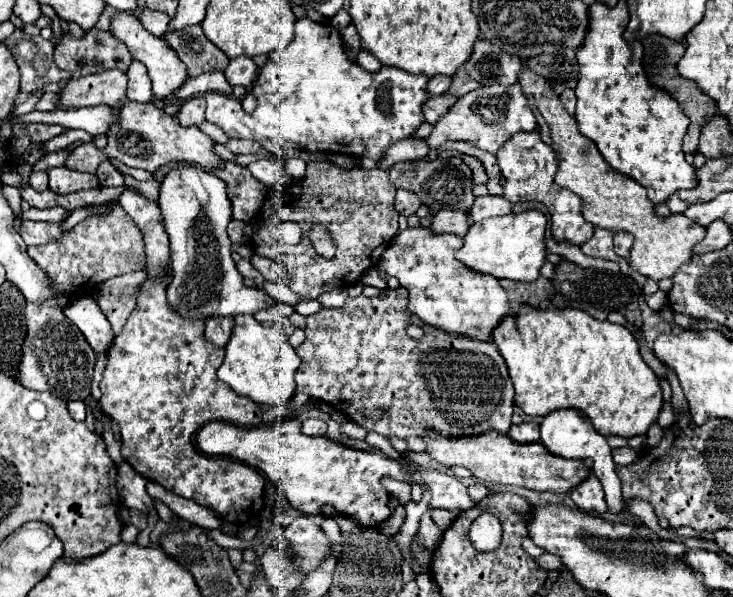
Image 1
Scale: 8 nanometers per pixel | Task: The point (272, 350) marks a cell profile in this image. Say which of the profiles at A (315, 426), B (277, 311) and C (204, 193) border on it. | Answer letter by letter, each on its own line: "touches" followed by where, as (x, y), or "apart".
A: apart
B: touches (263, 323)
C: touches (244, 313)

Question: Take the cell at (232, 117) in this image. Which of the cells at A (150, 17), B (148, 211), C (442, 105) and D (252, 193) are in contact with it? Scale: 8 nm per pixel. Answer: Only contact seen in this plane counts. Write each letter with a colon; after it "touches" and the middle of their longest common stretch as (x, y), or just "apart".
A: apart
B: apart
C: touches (422, 108)
D: apart

